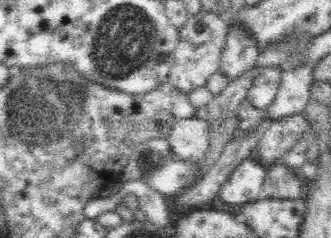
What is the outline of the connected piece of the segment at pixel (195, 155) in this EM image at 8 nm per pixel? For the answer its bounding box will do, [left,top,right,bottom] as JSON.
[167,117,212,164]

